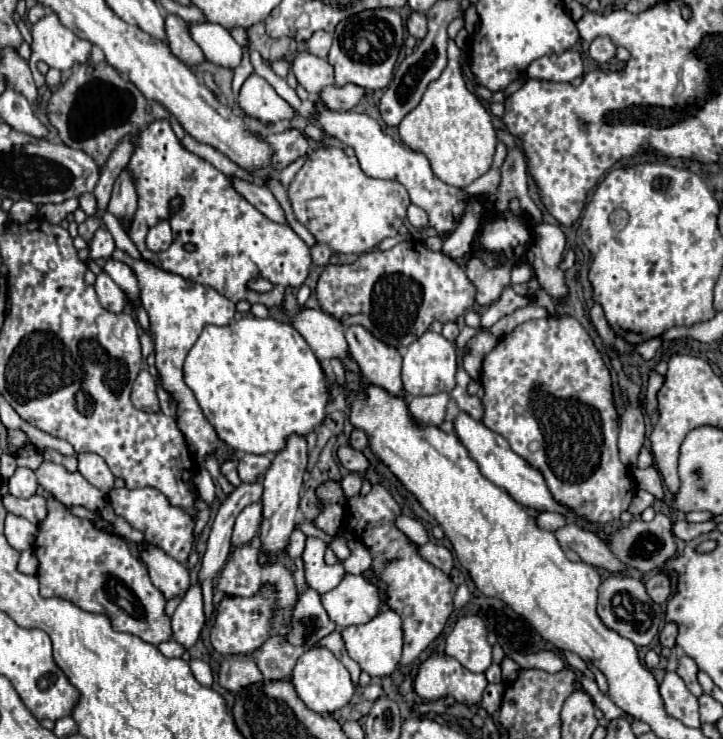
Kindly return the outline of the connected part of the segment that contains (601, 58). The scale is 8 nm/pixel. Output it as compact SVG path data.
M598 37L590 43L590 57L596 61L596 63L606 63L614 57L616 53L616 45L608 39L608 37Z

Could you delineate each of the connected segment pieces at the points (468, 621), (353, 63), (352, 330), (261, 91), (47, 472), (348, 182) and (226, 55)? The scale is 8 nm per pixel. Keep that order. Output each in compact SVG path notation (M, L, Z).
M460 617L446 637L446 655L460 661L472 673L484 673L492 665L492 647L486 641L486 625L480 617Z
M366 9L342 21L334 31L334 43L328 61L336 73L336 85L356 83L374 93L390 83L392 71L404 43L404 19L394 9Z
M348 327L346 339L350 345L350 355L360 365L368 383L382 387L394 397L408 397L400 379L402 357L396 347L374 339L374 335L370 335L364 327Z
M252 73L244 81L238 95L238 105L244 111L244 115L258 119L262 123L276 123L278 119L290 121L296 115L296 109L288 105L274 91L274 87L256 73Z
M44 461L36 469L38 485L44 487L52 497L56 497L66 507L82 505L92 511L100 511L106 503L106 495L90 485L78 471L70 473L64 465Z
M320 147L312 151L288 187L288 197L298 223L318 241L338 253L366 253L382 239L394 237L406 219L410 197L398 181L368 177L356 157L348 157L340 147Z
M190 23L190 37L200 45L206 59L224 69L236 69L242 61L242 47L232 39L230 31L218 23Z

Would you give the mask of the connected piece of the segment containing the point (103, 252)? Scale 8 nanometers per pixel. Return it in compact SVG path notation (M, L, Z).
M100 227L98 231L96 231L96 235L94 235L94 239L92 239L92 243L90 243L90 257L88 259L108 259L108 257L112 257L112 253L114 253L114 239L112 239L112 235L110 235L110 231L106 229L106 227Z

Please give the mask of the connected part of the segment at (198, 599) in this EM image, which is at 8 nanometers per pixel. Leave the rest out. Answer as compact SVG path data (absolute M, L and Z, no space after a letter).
M192 585L180 605L176 607L172 619L172 639L180 643L184 649L190 649L204 627L204 615L202 615L202 591L198 585Z

